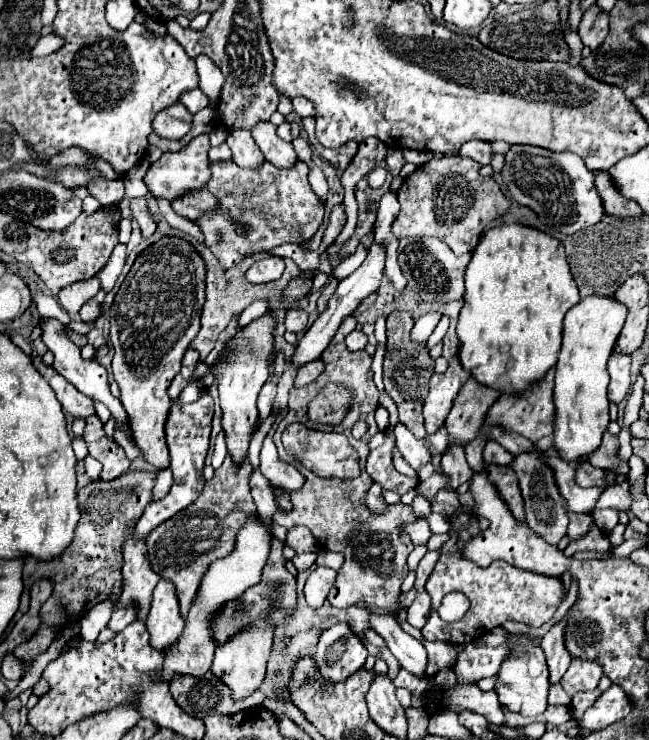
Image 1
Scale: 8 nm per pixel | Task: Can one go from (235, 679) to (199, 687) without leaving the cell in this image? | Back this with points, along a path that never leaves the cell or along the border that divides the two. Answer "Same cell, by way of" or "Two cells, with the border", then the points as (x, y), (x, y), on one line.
Two cells, with the border (210, 671), (230, 688), (235, 700), (244, 700), (247, 696), (253, 694), (255, 690), (259, 689)

